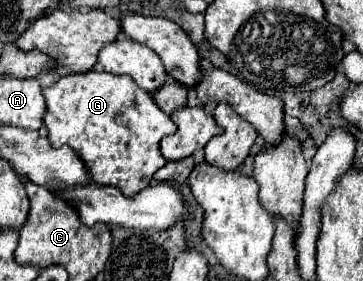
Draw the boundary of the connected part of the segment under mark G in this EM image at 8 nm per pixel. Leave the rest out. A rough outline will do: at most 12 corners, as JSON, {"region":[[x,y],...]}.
{"region":[[128,76],[42,90],[48,140],[128,198],[176,132]]}

